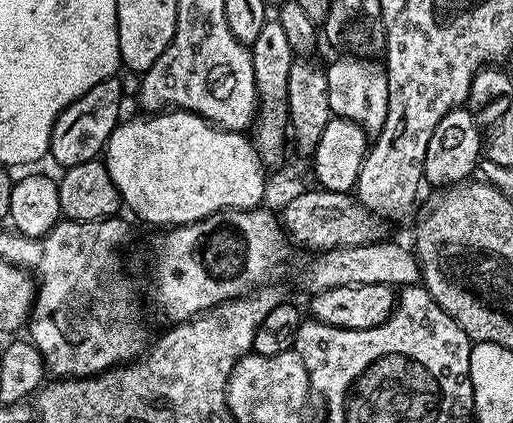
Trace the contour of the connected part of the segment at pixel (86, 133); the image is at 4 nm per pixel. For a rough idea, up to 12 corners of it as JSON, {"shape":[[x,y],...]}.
{"shape":[[120,78],[87,89],[55,121],[61,169],[98,158],[121,115]]}

